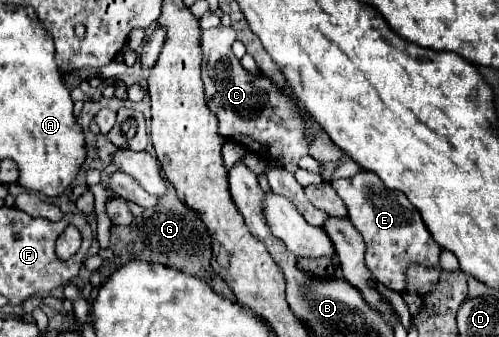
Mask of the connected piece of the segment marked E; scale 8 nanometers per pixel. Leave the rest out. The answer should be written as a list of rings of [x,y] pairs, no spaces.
[[[360,171],[350,179],[338,179],[332,183],[332,187],[346,203],[352,225],[364,237],[366,265],[370,265],[370,271],[378,283],[400,291],[406,283],[406,279],[402,279],[402,271],[406,271],[410,263],[438,265],[440,245],[432,239],[418,209],[406,199],[402,191],[386,189],[380,177],[370,171]]]

